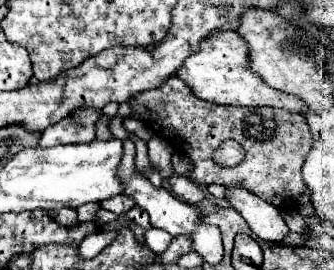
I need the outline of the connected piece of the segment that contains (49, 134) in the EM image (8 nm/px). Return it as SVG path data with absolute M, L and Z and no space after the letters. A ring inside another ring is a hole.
M77 110L71 114L71 118L65 118L59 122L59 126L51 126L43 130L39 138L41 148L61 146L61 144L81 144L91 142L95 138L95 122L101 114L95 114L95 110Z

